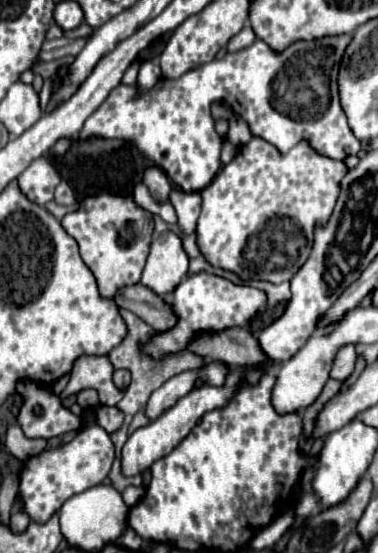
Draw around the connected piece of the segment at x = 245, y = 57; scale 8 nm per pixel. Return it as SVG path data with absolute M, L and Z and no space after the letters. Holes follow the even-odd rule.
M351 36L297 40L283 52L275 52L263 40L255 40L251 46L239 52L227 52L223 58L201 64L181 78L161 78L143 94L139 94L137 86L119 84L85 120L79 138L59 138L49 154L29 164L17 178L19 188L31 202L45 206L53 200L53 192L61 182L59 160L75 144L89 138L117 138L133 142L137 152L161 168L181 190L201 192L221 168L219 134L211 118L213 102L227 102L247 122L253 136L267 140L281 154L287 154L295 144L305 140L315 152L333 160L355 156L361 152L361 142L355 140L347 126L347 116L339 104L339 86L335 86L339 60L347 44L351 44ZM277 84L283 84L283 88L277 88Z

